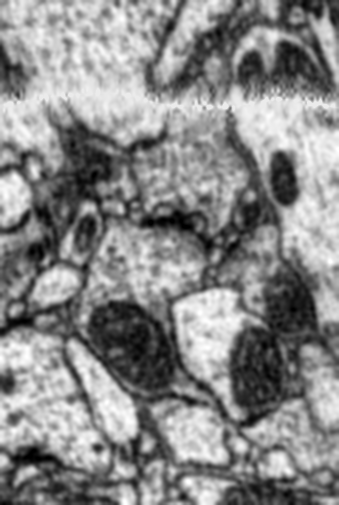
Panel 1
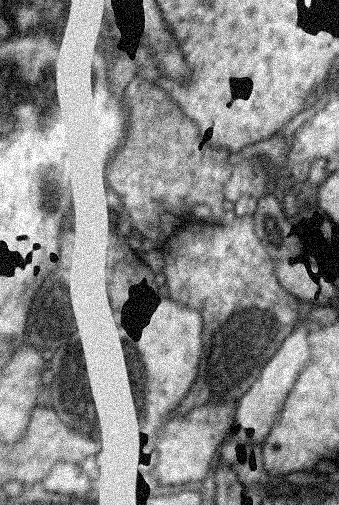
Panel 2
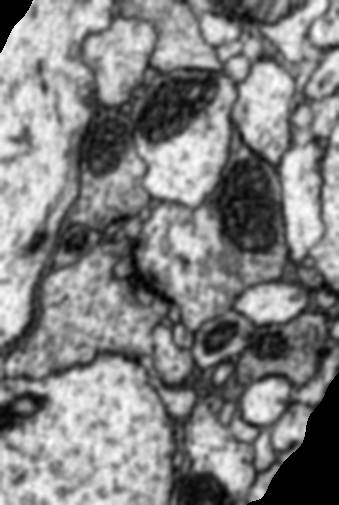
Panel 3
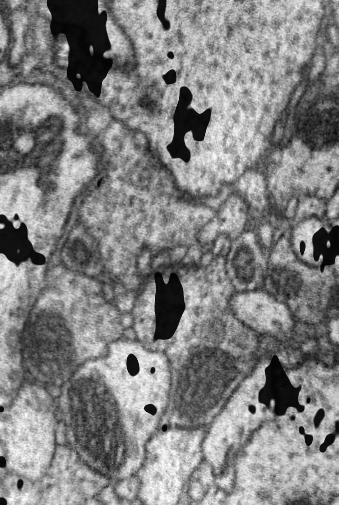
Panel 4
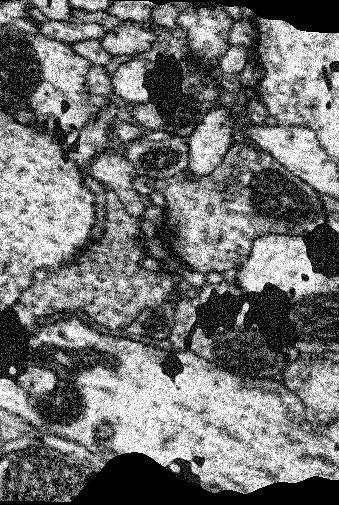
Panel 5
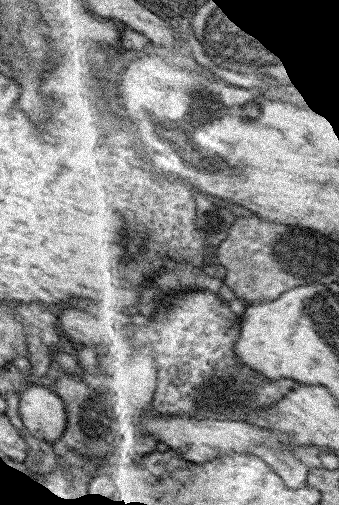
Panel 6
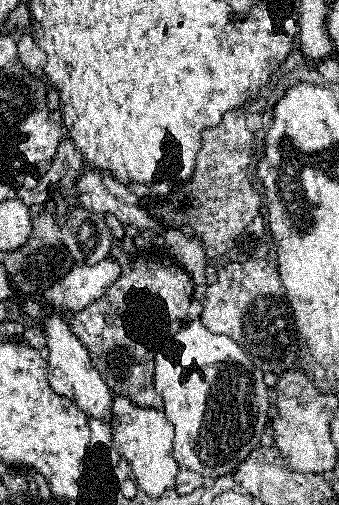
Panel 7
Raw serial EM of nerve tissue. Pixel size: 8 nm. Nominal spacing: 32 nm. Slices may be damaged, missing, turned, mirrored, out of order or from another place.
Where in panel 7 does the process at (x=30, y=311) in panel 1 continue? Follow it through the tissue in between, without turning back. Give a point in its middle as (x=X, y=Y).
(x=85, y=285)

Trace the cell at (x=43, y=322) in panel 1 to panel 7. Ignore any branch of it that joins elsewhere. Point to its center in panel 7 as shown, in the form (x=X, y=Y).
(x=33, y=335)

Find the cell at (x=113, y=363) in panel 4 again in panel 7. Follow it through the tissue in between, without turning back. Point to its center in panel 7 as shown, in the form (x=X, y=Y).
(x=216, y=401)

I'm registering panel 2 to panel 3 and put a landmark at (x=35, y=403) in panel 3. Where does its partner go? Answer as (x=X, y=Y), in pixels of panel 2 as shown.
(x=177, y=70)

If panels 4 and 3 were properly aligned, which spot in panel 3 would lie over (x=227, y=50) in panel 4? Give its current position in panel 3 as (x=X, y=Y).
(x=86, y=497)

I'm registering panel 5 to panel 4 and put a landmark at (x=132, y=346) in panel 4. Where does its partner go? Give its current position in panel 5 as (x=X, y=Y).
(x=243, y=273)

